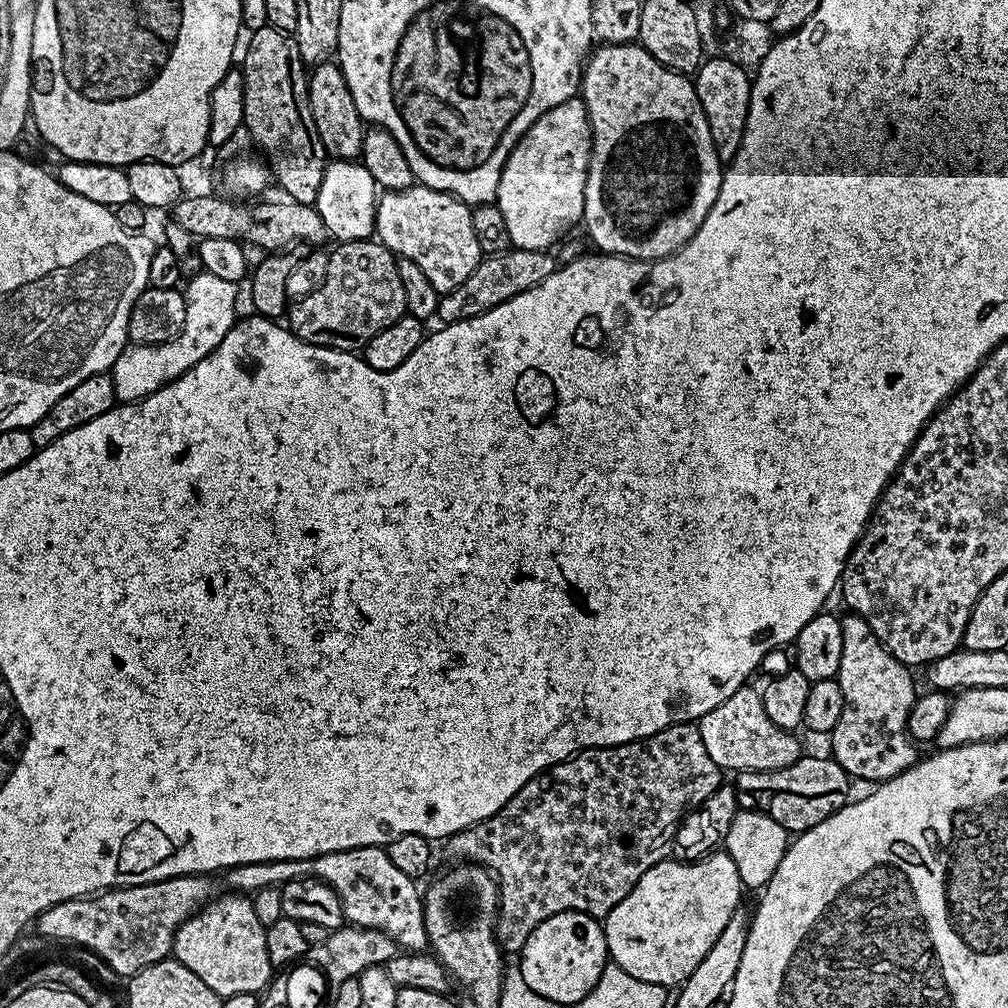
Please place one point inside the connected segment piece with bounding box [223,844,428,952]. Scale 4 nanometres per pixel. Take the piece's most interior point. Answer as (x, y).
(375, 894)

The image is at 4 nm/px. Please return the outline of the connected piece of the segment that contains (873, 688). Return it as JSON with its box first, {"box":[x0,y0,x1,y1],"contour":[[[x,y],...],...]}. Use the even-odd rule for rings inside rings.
{"box":[830,615,918,782],"contour":[[[845,615],[842,626],[842,666],[836,679],[842,686],[842,718],[830,733],[831,759],[837,760],[849,777],[883,782],[901,776],[918,759],[918,745],[908,735],[908,719],[918,695],[909,665],[898,662],[870,630],[863,618]]]}

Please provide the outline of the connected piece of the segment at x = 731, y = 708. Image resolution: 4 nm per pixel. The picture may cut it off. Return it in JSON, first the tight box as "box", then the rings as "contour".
{"box":[698,686,802,773],"contour":[[[751,686],[734,690],[726,702],[714,706],[714,710],[700,717],[698,727],[706,751],[721,770],[734,768],[737,773],[778,771],[790,766],[802,755],[799,742],[792,737],[795,735],[789,729],[779,728],[770,722],[762,706],[760,692]]]}

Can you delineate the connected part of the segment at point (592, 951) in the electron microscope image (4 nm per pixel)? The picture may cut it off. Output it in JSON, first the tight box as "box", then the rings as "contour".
{"box":[518,912,610,1006],"contour":[[[563,912],[546,918],[546,922],[542,922],[533,930],[519,953],[518,959],[520,959],[518,961],[520,973],[526,986],[530,986],[530,990],[534,990],[542,998],[553,1000],[562,1006],[570,1006],[592,990],[602,974],[604,965],[609,963],[610,957],[604,929],[597,917],[587,916],[584,912]]]}

